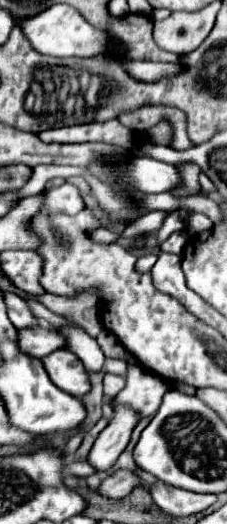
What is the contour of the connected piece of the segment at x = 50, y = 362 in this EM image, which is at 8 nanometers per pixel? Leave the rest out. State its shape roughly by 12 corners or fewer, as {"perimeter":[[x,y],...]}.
{"perimeter":[[71,350],[47,354],[43,366],[71,396],[91,390],[89,372]]}

